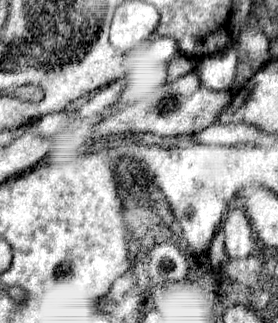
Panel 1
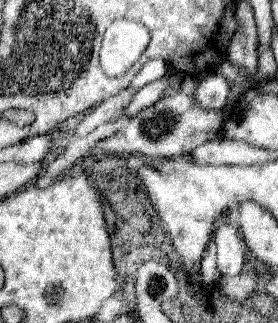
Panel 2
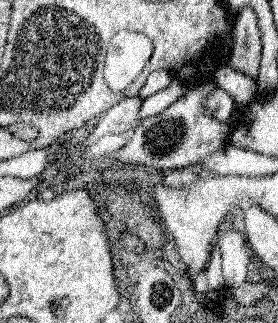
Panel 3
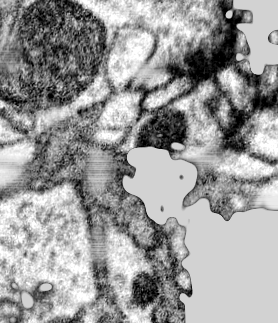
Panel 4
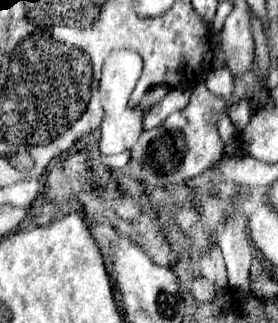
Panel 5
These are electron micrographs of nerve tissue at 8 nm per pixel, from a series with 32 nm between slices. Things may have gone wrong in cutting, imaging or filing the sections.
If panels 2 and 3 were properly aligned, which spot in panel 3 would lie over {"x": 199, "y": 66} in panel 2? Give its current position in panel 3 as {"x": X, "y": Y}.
{"x": 203, "y": 76}

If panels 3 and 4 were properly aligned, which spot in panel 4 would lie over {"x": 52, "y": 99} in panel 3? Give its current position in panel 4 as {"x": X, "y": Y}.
{"x": 51, "y": 87}

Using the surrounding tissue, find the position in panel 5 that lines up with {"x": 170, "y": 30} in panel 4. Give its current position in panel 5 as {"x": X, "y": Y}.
{"x": 156, "y": 48}

